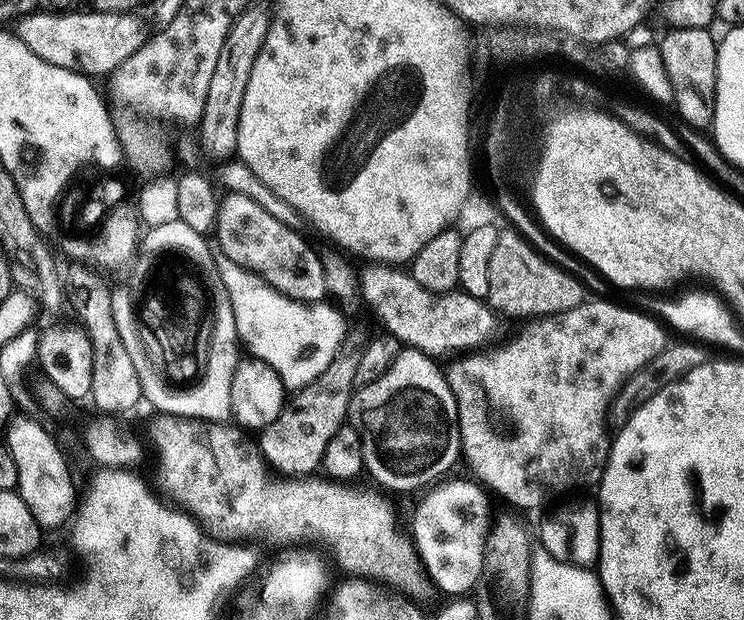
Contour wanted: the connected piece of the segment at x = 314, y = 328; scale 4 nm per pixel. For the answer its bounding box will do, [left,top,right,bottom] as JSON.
[213,251,344,390]

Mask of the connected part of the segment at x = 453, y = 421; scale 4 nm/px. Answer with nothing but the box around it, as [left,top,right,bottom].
[350,347,461,492]

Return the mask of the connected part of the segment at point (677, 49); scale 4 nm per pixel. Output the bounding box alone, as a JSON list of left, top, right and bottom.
[658,28,717,130]

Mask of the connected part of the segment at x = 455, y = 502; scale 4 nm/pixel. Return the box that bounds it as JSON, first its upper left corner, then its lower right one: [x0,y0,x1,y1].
[410,480,490,598]

